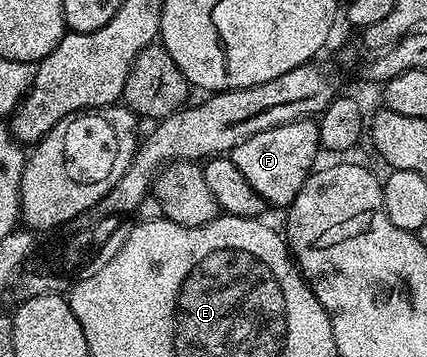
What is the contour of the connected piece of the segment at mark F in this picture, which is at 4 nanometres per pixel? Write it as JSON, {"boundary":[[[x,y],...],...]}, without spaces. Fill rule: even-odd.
{"boundary":[[[302,119],[283,123],[279,127],[271,127],[267,131],[259,131],[259,135],[251,135],[251,139],[243,139],[231,150],[235,167],[251,187],[265,200],[266,206],[281,205],[287,207],[299,195],[303,183],[314,168],[317,153],[321,149],[319,127],[313,119]]]}

